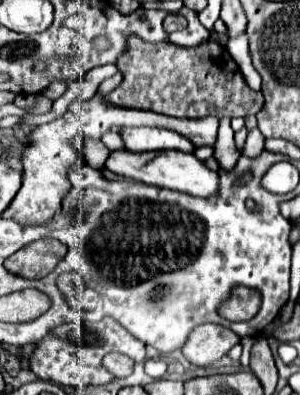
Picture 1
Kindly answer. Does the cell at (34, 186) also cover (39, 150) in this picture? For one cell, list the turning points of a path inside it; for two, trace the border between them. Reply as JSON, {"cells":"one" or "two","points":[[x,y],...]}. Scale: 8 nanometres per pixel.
{"cells":"one","points":[[44,168]]}

